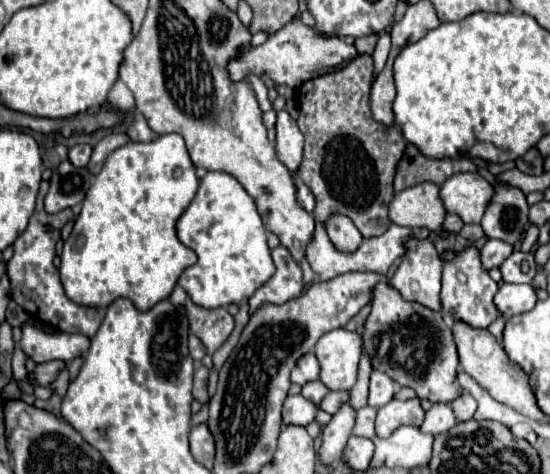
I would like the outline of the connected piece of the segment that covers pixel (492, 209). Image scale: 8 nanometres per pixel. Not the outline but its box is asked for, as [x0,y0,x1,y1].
[480,182,528,244]

